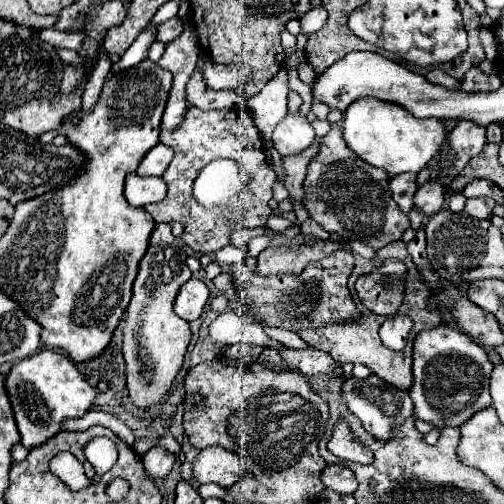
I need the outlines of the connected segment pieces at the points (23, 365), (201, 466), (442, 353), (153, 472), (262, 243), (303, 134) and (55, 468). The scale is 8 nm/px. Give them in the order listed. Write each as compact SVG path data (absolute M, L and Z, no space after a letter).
M43 349L41 353L15 363L5 375L5 389L13 405L13 415L21 433L21 443L29 449L57 435L65 417L85 415L97 393L85 381L85 377L79 373L71 359L51 349Z
M223 447L201 449L193 463L193 475L199 483L217 483L221 487L233 487L243 475L243 461Z
M439 325L421 331L413 343L413 387L409 391L415 403L415 417L431 421L437 429L461 427L473 413L491 405L489 377L493 365L481 349L465 333L455 327Z
M153 447L143 455L145 473L151 479L165 479L175 465L175 455L163 447Z
M257 236L254 237L248 245L248 255L254 258L257 258L258 255L263 251L267 246L270 240L269 236Z
M289 113L273 131L273 143L275 149L281 155L295 155L307 149L313 143L315 131L305 115L301 113Z
M69 452L57 454L50 461L49 468L73 491L79 491L91 484L85 475L83 465Z

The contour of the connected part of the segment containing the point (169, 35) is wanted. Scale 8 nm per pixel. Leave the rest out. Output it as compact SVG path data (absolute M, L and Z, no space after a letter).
M171 17L169 21L161 23L159 25L159 31L157 31L157 41L161 43L169 43L173 39L177 39L183 31L183 21L179 17Z

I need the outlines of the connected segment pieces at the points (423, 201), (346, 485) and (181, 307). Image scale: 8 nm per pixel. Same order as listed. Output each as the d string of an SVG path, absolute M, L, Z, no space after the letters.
M427 181L419 187L415 193L415 205L421 209L425 215L433 215L443 209L445 201L445 187L439 181Z
M327 465L323 469L321 481L325 483L327 489L331 489L335 493L355 493L355 489L357 489L355 475L343 465Z
M189 279L175 297L175 313L185 321L195 321L209 299L209 289L201 279Z

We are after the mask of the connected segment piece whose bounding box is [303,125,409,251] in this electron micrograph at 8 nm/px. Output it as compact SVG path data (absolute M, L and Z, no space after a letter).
M333 125L323 137L319 153L309 163L303 189L303 205L313 221L317 221L329 233L345 235L351 241L359 239L375 251L383 249L387 243L399 241L403 231L409 227L409 217L391 197L389 175L383 169L361 161L345 145L341 125Z

